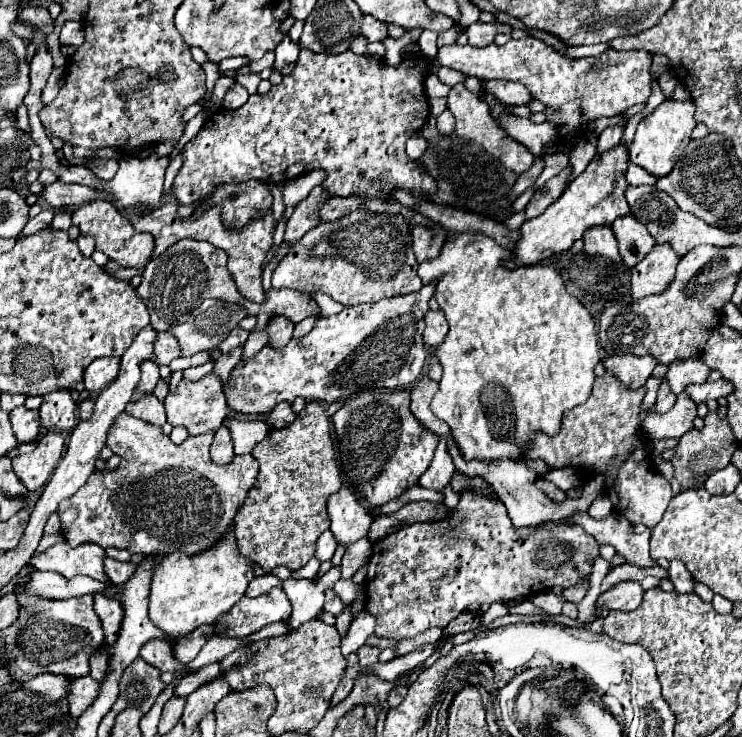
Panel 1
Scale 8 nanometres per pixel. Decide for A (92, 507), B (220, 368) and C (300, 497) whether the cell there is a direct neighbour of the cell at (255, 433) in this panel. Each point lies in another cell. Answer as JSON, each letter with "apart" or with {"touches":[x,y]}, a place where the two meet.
{"A":{"touches":[243,454]},"B":"apart","C":{"touches":[260,441]}}

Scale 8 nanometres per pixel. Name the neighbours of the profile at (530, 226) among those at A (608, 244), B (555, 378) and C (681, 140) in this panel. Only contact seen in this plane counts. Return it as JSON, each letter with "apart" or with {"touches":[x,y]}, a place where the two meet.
{"A":{"touches":[591,227]},"B":{"touches":[518,265]},"C":{"touches":[628,154]}}

